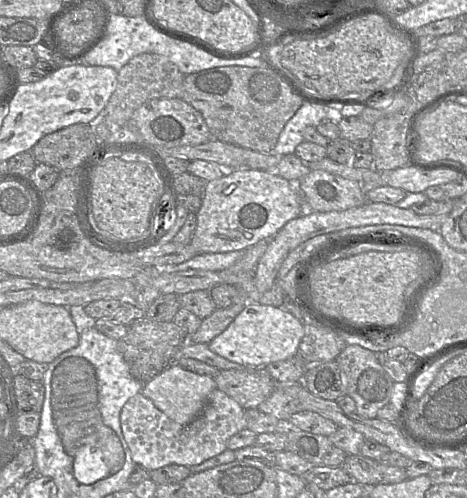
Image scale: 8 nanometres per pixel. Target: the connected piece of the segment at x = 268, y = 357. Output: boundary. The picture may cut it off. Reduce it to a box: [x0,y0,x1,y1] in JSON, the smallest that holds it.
[208,301,303,369]

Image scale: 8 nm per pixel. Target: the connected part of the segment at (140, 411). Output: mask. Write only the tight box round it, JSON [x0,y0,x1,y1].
[120,388,247,472]

